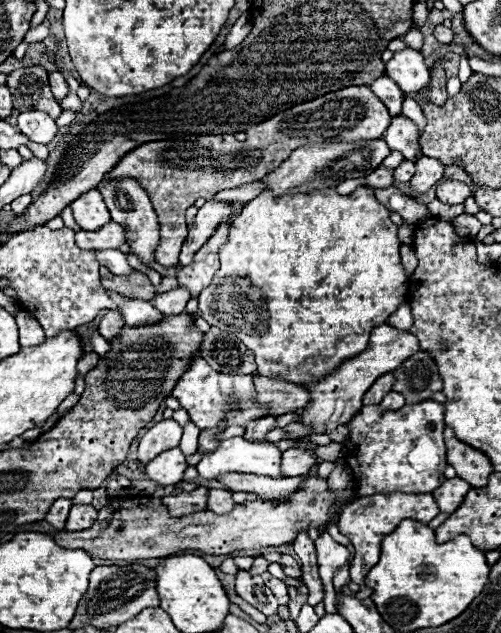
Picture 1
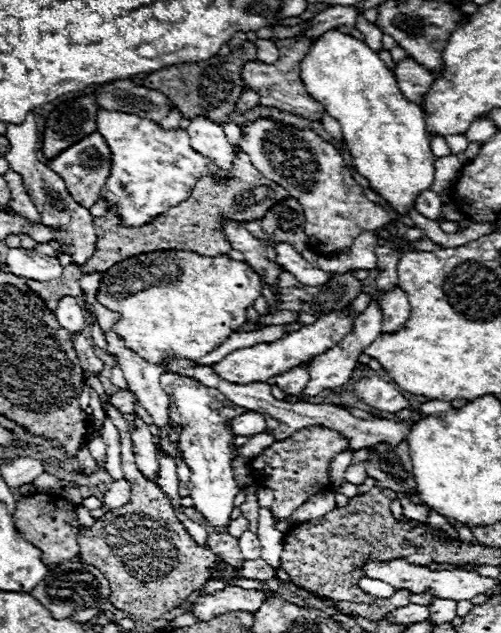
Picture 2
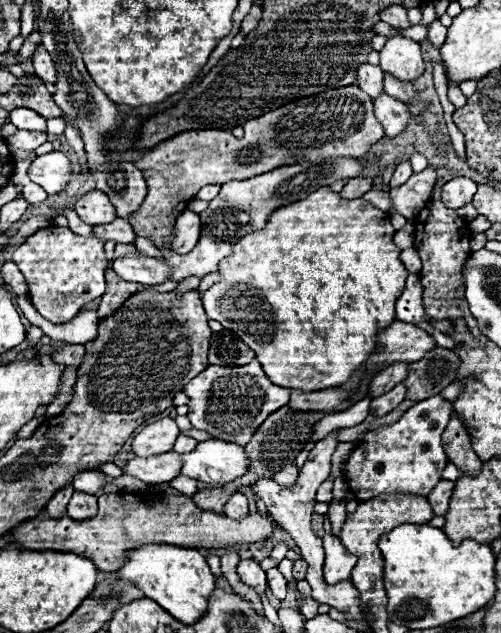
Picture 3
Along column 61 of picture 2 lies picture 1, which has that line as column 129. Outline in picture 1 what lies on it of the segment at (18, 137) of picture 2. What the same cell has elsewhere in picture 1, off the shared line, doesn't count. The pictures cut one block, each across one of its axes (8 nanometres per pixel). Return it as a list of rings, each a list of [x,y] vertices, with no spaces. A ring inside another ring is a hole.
[[[114,178],[98,184],[98,190],[102,192],[104,202],[112,214],[112,222],[118,222],[126,228],[126,242],[130,244],[130,252],[136,254],[144,264],[154,260],[154,250],[158,244],[158,220],[156,212],[152,212],[146,190],[134,178]]]

